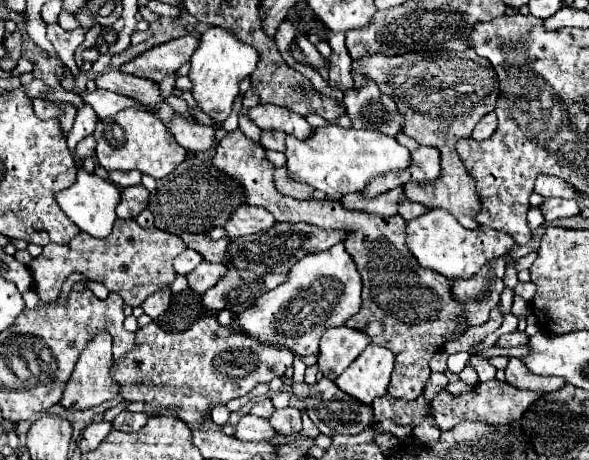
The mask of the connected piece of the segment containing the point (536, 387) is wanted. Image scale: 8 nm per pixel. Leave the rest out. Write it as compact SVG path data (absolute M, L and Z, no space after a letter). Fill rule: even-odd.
M509 357L509 365L505 369L505 381L517 389L529 389L535 393L557 391L565 385L565 381L559 377L539 377L539 375L527 373L527 367L517 357Z

